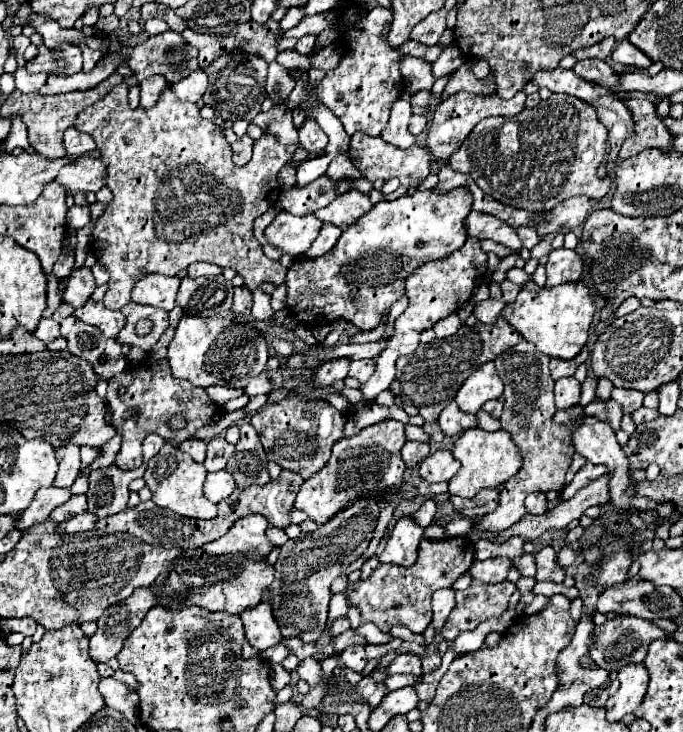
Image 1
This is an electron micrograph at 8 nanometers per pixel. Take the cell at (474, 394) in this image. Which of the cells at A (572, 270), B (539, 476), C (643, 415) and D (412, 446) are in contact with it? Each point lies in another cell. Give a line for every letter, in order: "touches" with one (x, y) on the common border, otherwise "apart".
A: apart
B: touches (499, 377)
C: apart
D: apart

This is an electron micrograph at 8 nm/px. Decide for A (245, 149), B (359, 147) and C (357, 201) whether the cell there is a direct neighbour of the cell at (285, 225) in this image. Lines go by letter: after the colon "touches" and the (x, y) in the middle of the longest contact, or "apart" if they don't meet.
A: apart
B: apart
C: touches (317, 218)

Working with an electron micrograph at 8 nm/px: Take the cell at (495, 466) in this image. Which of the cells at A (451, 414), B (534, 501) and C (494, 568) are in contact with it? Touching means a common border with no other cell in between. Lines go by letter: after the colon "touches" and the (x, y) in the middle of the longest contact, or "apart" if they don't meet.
A: touches (467, 429)
B: apart
C: apart

